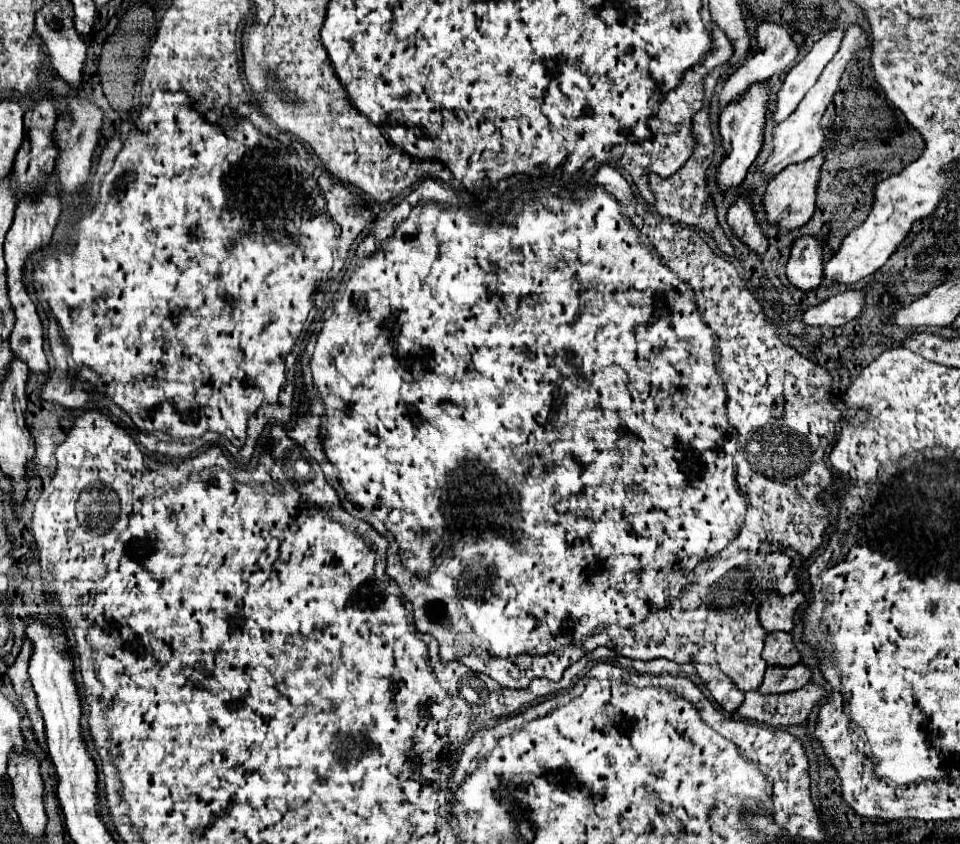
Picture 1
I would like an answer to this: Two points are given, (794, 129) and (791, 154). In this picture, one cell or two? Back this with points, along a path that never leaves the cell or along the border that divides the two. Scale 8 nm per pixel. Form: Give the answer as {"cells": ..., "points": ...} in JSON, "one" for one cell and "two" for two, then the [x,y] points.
{"cells":"one","points":[[793,142]]}

